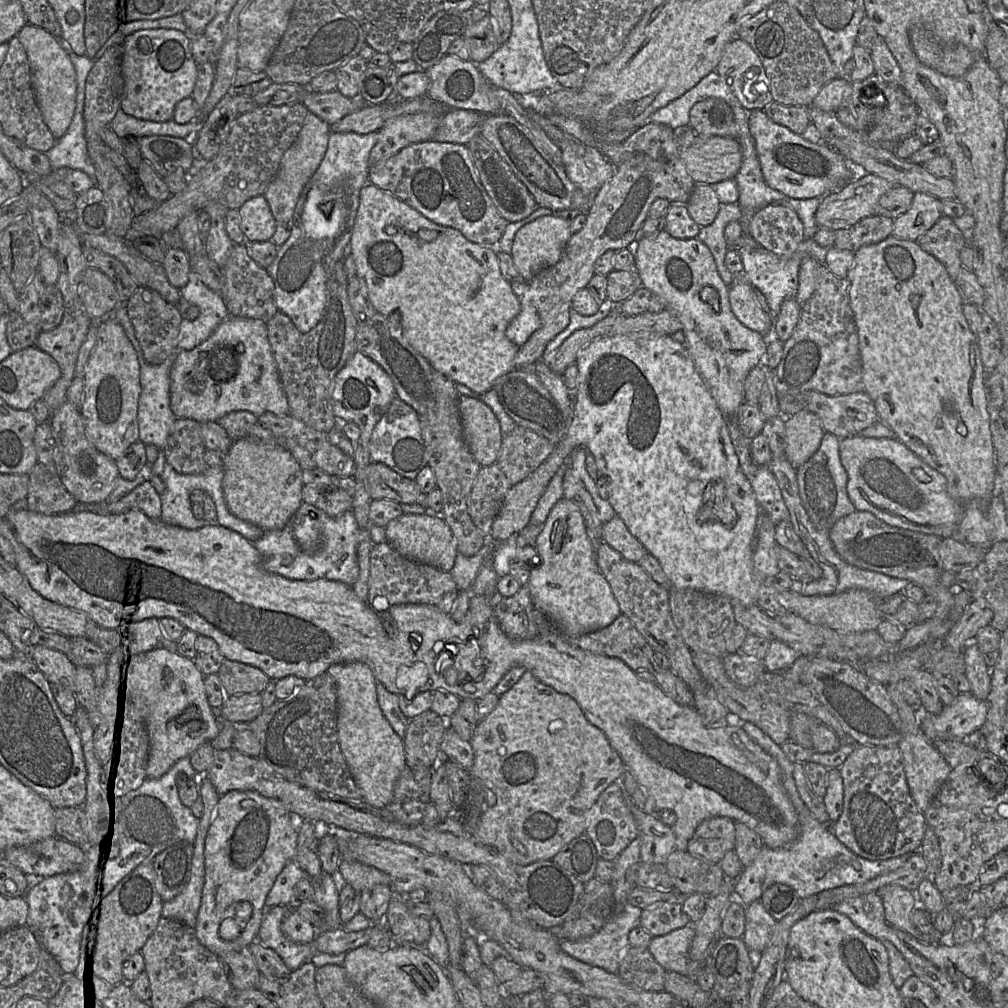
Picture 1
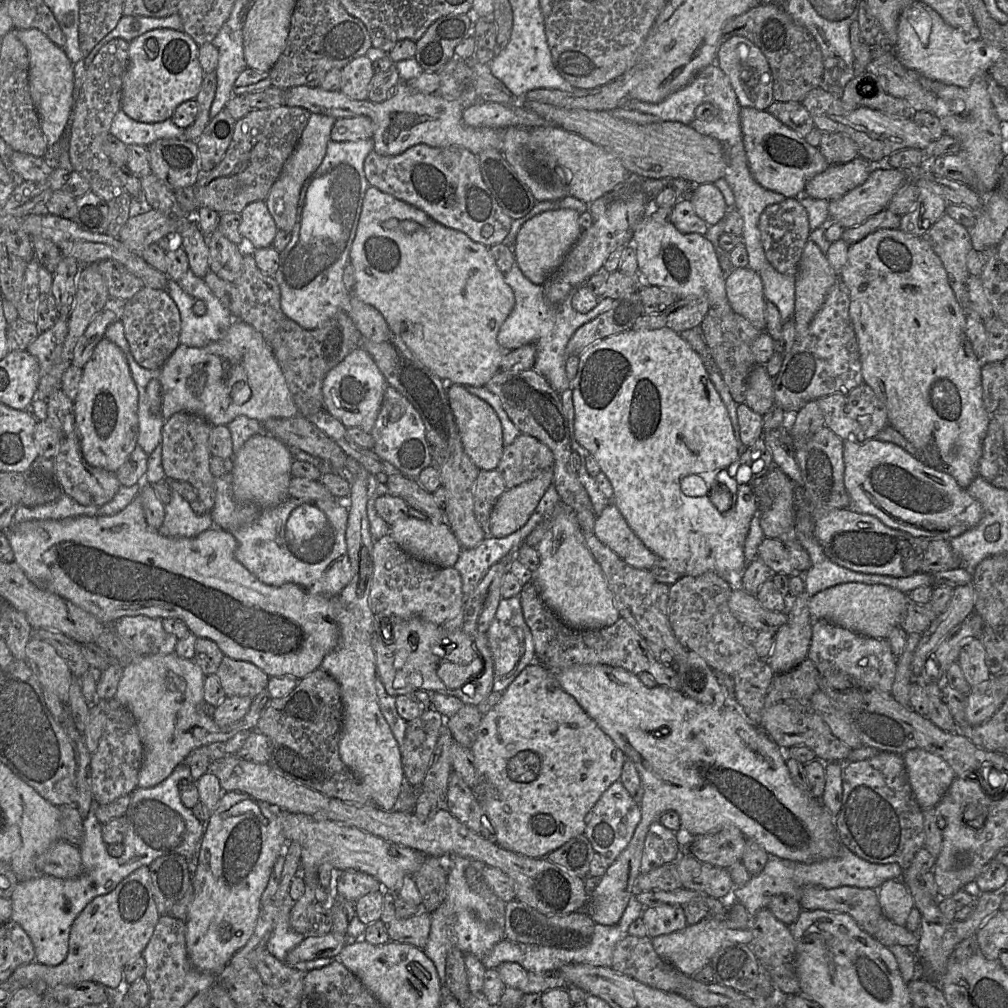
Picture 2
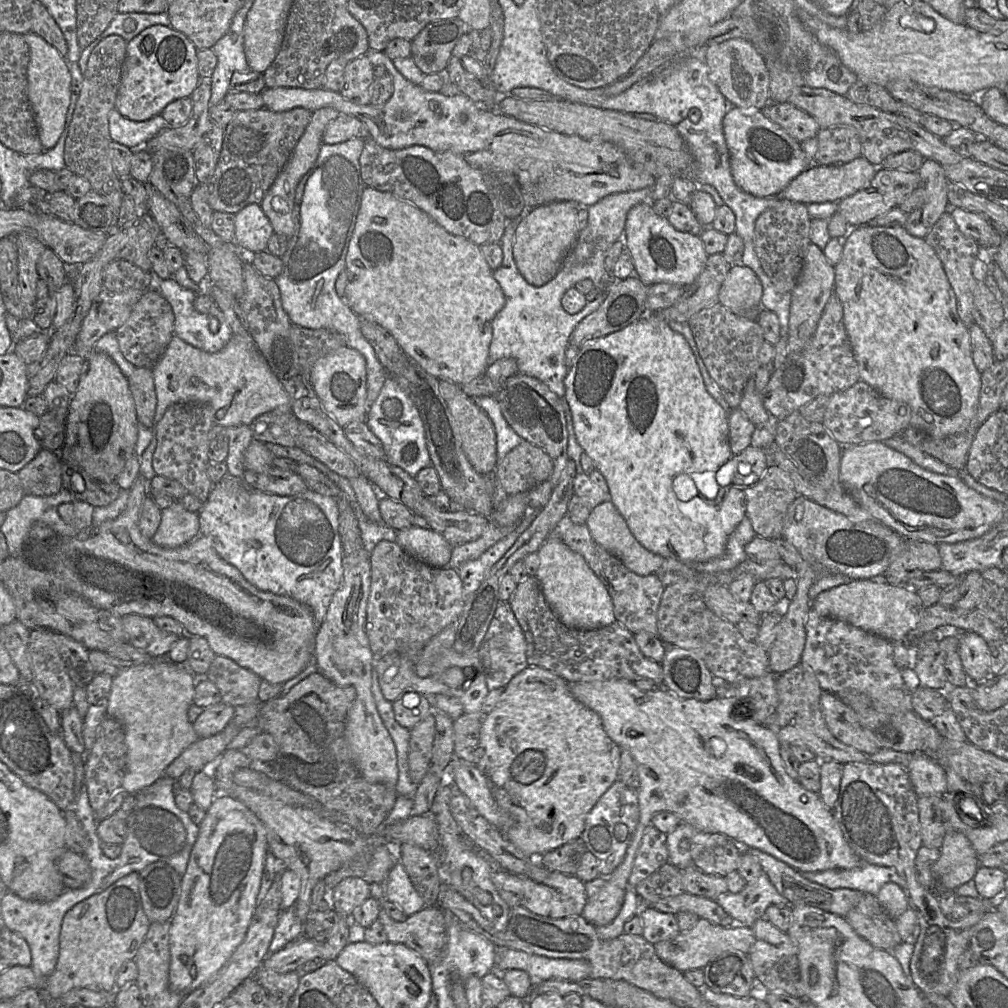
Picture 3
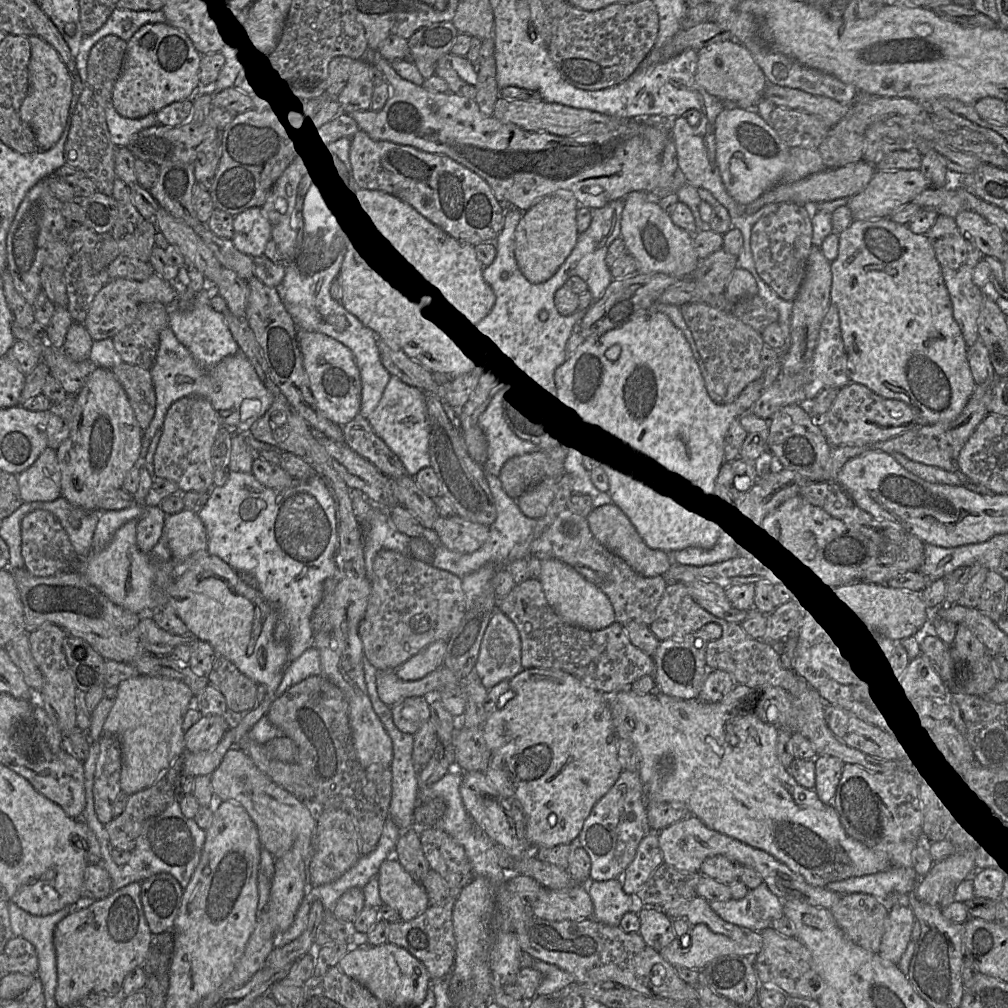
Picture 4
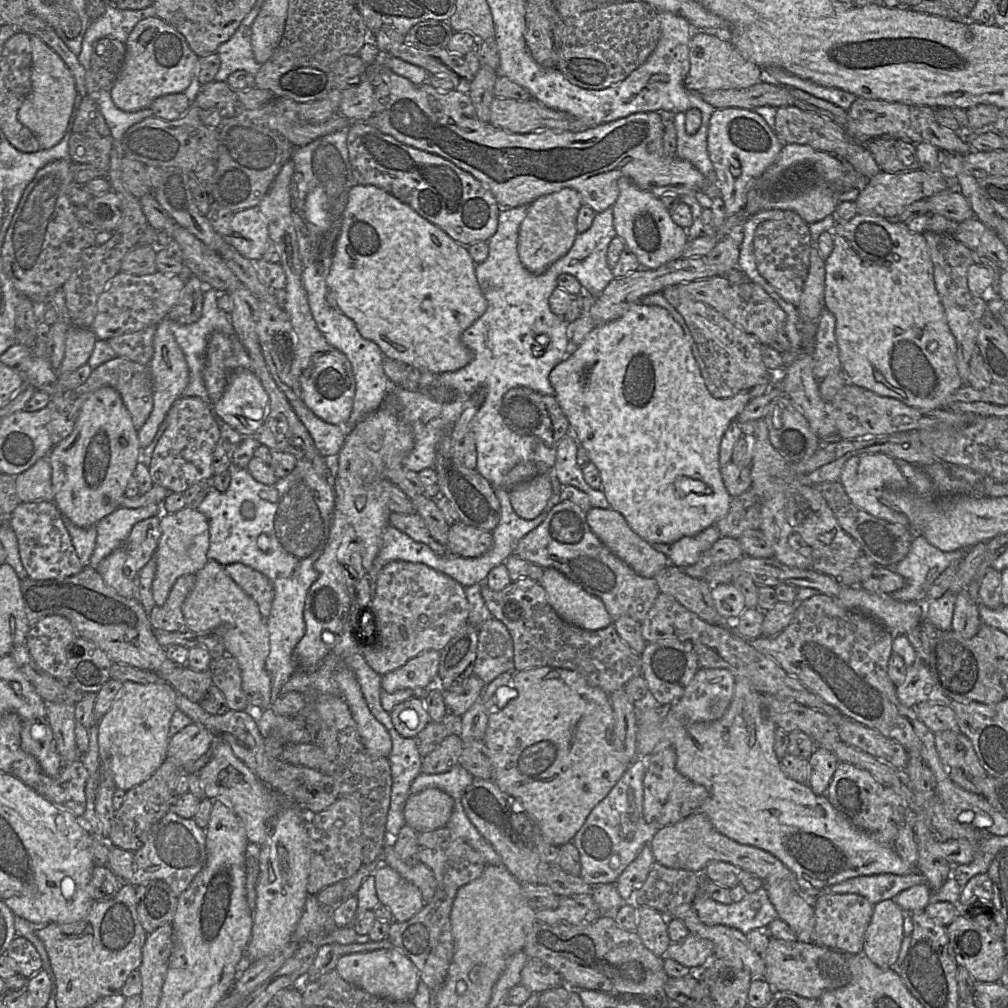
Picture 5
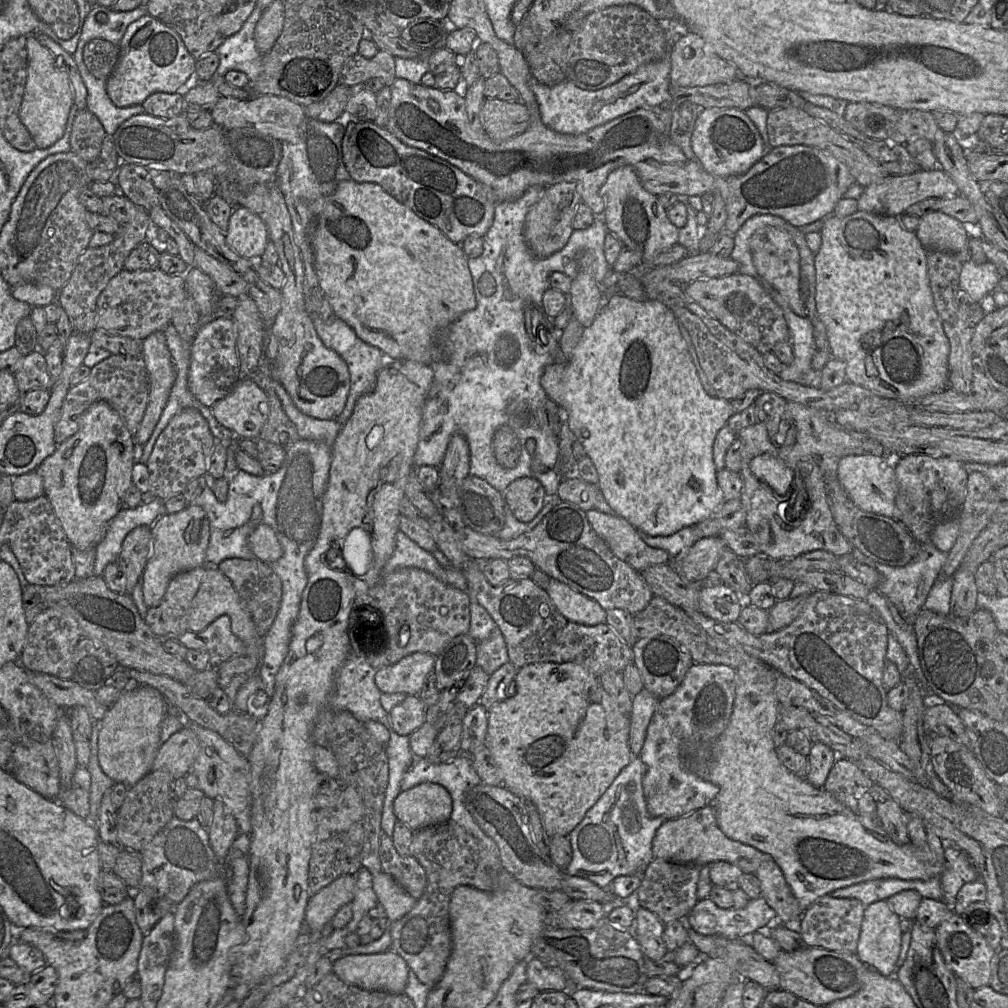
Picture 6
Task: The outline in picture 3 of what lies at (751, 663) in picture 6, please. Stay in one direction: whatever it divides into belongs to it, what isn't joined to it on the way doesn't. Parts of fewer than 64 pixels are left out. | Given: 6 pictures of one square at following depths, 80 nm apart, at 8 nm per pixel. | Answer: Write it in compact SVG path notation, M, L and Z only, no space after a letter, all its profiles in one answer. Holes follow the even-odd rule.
M610 679L595 682L568 682L568 688L572 696L586 707L595 711L601 718L602 725L607 735L621 748L628 750L638 766L640 786L638 789L638 803L640 810L640 820L632 841L626 851L623 861L619 866L606 877L606 882L602 888L593 896L589 897L582 911L582 916L596 927L611 923L619 914L624 902L624 897L628 885L629 876L633 863L641 845L645 830L651 825L652 818L659 812L671 812L678 816L680 822L688 823L695 828L706 833L722 834L730 840L736 842L741 848L754 848L769 854L785 862L801 873L819 872L829 869L852 869L863 863L862 859L852 850L847 843L842 830L837 823L833 810L826 807L817 793L806 790L797 780L791 778L785 770L780 755L781 743L776 734L766 725L761 725L753 721L747 715L741 715L738 706L739 700L735 696L718 696L709 701L699 701L689 698L681 698L663 687L656 687L651 691L643 691L635 686L631 681L625 679Z

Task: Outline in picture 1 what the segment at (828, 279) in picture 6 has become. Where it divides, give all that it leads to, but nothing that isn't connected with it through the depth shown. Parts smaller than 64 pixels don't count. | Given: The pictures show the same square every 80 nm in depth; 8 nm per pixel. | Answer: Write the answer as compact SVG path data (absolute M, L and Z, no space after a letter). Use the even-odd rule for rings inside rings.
M890 235L877 244L863 246L854 252L853 265L848 270L846 279L850 283L849 300L858 335L863 387L875 405L879 420L886 423L896 433L897 439L921 460L946 477L948 493L955 500L966 503L972 499L990 497L997 491L997 473L987 389L984 382L984 366L981 361L978 337L968 325L963 314L961 296L946 268L934 256L924 251L917 241L901 240Z

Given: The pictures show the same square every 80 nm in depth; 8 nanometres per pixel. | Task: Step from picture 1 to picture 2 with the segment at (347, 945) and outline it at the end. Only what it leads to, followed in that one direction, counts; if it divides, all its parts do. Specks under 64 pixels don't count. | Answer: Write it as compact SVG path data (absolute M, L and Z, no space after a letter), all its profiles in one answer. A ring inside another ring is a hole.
M329 932L320 936L307 934L292 949L285 963L290 966L301 966L303 963L318 958L335 958L349 941L346 935Z

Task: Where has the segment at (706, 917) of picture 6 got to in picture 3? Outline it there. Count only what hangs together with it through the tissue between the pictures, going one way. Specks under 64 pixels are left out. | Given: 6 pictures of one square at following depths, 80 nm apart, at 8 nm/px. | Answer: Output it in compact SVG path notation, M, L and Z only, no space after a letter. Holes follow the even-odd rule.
M764 871L754 880L746 882L739 893L727 892L721 894L715 901L731 917L735 924L751 927L758 919L765 917L766 909L770 905L786 906L788 901L778 893Z

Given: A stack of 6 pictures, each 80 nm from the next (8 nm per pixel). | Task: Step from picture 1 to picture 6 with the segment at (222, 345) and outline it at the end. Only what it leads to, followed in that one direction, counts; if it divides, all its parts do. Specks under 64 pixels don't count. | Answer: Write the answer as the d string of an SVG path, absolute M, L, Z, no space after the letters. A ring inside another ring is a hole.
M163 330L152 333L142 343L142 357L149 373L150 392L144 417L134 438L136 443L144 445L160 419L176 373ZM241 378L211 412L237 438L257 439L269 415L268 395L250 378Z

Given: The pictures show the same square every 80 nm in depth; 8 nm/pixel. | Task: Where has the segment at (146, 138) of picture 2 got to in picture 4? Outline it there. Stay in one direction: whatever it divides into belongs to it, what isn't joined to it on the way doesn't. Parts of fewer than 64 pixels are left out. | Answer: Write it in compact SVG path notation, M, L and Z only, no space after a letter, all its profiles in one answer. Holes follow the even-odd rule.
M112 102L108 103L105 114L111 141L116 147L127 147L134 134L158 124L154 113L150 113L142 118L125 118L115 110Z

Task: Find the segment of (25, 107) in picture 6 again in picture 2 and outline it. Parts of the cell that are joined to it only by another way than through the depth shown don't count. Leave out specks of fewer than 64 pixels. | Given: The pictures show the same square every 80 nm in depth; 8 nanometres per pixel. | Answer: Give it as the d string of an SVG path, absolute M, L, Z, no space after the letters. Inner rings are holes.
M38 29L16 31L17 38L26 47L29 55L29 90L40 119L41 129L48 147L58 143L64 135L73 102L74 70L64 48L53 43Z

